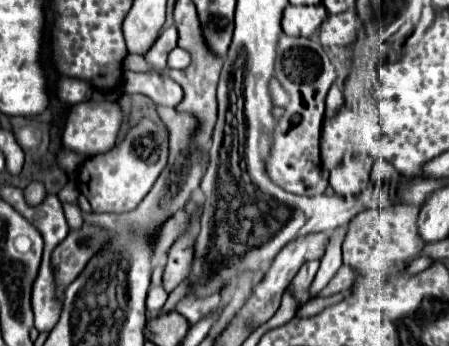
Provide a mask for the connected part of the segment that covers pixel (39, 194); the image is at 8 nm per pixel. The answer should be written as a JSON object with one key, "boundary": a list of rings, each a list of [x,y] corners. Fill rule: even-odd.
{"boundary":[[[33,180],[27,188],[25,188],[25,196],[29,204],[40,204],[45,196],[45,186],[39,180]]]}

